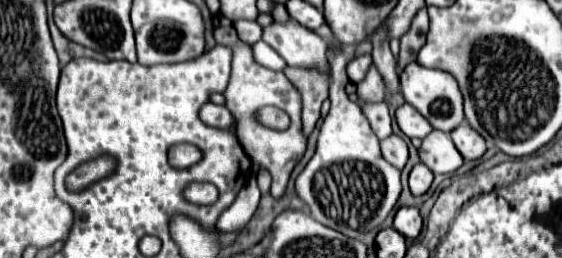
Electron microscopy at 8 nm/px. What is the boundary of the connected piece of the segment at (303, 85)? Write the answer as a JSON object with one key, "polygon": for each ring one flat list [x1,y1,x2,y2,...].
{"polygon":[[285,66,283,74,301,94,302,131,303,136,308,137,320,118,322,103,329,96,329,74,313,68,291,68,291,66]]}

